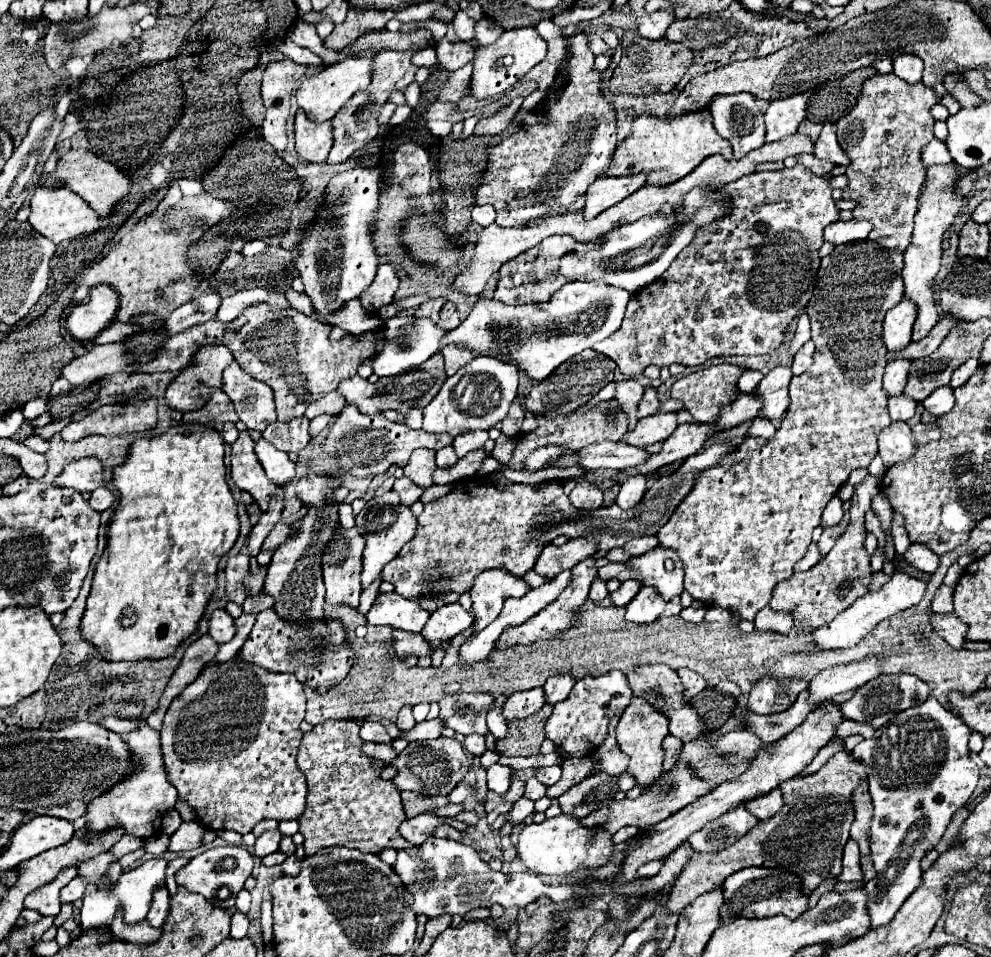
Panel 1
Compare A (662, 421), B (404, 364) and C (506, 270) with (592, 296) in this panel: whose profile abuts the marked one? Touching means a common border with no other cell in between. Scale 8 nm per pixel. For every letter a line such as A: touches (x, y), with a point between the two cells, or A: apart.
A: apart
B: touches (440, 340)
C: touches (529, 303)

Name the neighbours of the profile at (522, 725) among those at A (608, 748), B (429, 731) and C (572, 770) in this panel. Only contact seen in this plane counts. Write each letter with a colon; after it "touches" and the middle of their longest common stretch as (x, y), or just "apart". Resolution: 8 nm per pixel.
A: apart
B: apart
C: apart

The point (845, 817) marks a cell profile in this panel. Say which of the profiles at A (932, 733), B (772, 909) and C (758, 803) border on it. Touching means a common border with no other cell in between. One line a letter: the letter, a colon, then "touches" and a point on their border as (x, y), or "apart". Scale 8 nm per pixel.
A: touches (862, 763)
B: touches (770, 867)
C: touches (780, 808)

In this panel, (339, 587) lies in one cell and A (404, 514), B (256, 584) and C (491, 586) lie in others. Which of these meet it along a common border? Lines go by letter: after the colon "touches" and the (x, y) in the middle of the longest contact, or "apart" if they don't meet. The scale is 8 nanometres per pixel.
A: touches (362, 555)
B: apart
C: apart

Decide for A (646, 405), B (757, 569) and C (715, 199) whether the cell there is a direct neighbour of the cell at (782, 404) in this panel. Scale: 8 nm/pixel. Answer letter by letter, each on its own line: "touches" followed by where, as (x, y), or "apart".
A: apart
B: touches (789, 396)
C: apart

